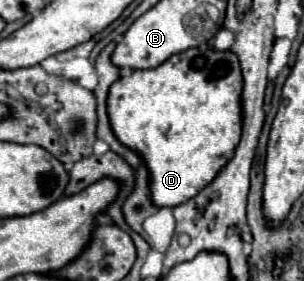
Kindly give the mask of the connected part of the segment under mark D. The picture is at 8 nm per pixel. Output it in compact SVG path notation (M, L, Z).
M210 46L190 48L190 50L184 50L180 54L174 54L164 64L160 64L158 68L152 68L152 70L126 72L110 86L108 100L106 100L110 128L120 144L134 150L144 160L148 174L150 174L150 198L152 198L152 204L156 208L174 208L174 206L194 198L202 188L206 188L206 184L210 184L210 180L214 180L214 176L218 174L218 168L222 168L222 164L226 164L226 160L230 160L230 152L234 152L234 148L238 146L238 92L242 92L242 72L238 68L238 58L228 50L216 52Z

